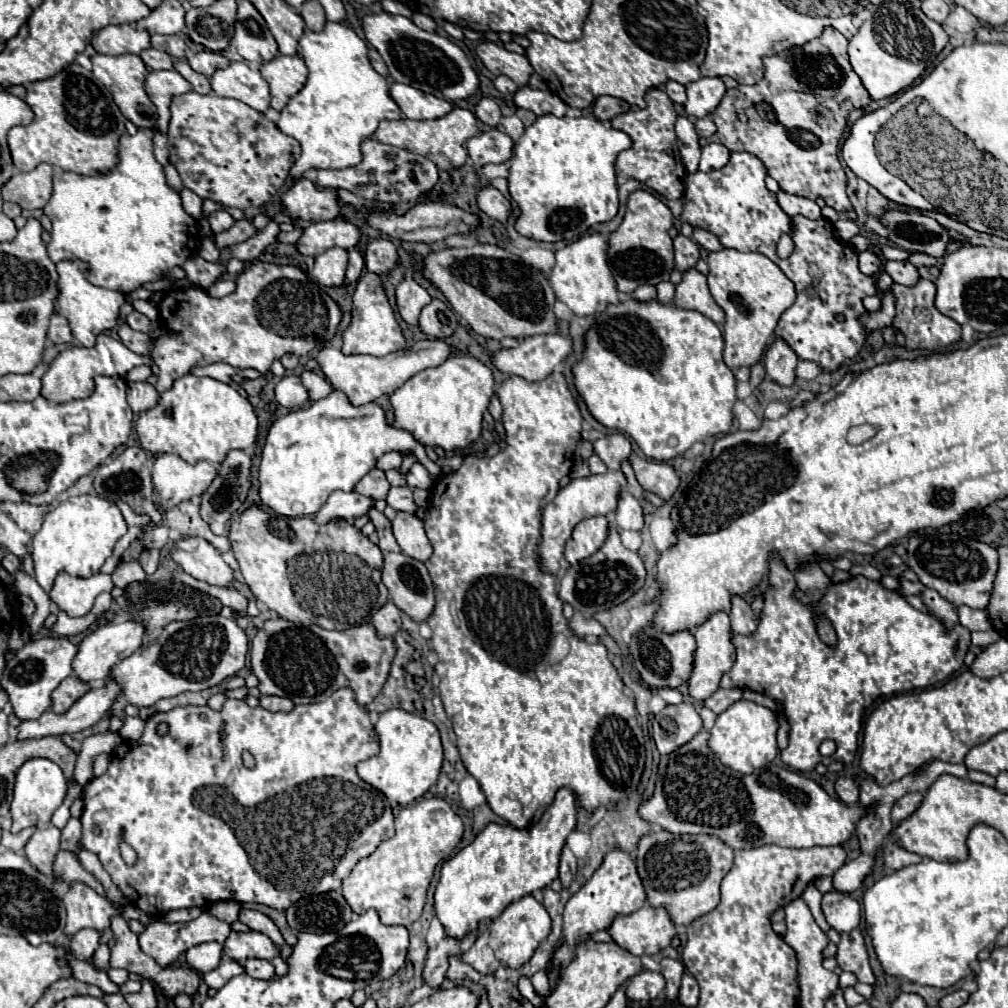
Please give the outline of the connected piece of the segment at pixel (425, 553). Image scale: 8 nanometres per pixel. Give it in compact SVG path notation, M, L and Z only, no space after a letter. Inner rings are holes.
M398 512L392 520L392 530L402 554L420 562L426 562L430 558L432 546L424 534L424 524L414 514Z

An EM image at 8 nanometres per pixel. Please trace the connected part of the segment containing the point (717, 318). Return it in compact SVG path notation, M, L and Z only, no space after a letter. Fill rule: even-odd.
M690 268L682 274L682 282L676 286L674 306L684 308L684 310L696 310L696 312L708 316L718 326L722 326L726 320L724 310L716 304L716 300L712 298L712 294L708 290L706 276L700 274L696 268Z

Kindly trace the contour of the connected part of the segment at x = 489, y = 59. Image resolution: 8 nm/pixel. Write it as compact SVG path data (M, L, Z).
M482 42L476 48L476 54L480 56L480 60L484 62L484 66L492 72L492 74L504 74L508 78L512 78L518 86L526 86L528 78L532 76L534 68L528 62L528 58L524 54L514 54L508 52L506 48L494 44L494 42Z

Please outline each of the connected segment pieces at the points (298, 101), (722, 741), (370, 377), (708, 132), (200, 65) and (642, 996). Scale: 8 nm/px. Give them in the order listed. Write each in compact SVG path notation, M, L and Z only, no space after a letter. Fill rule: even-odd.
M328 22L320 34L306 30L304 36L300 38L300 48L302 48L304 62L308 66L308 80L306 80L304 88L294 98L290 98L286 108L280 112L280 120L276 122L276 126L284 134L296 138L302 146L302 154L294 162L290 176L298 178L310 168L350 168L350 166L356 166L362 160L362 152L360 152L362 140L370 138L374 134L380 120L400 120L402 118L398 104L390 96L388 82L384 76L380 76L372 68L372 64L368 60L366 42L352 28L343 23Z
M738 700L716 718L716 724L710 730L708 746L724 766L742 774L752 774L756 768L764 768L776 758L776 730L776 716L768 708L754 704L750 700Z
M432 338L432 340L420 340L408 350L400 350L400 352L394 352L394 354L388 354L382 358L344 356L340 350L326 346L316 352L316 362L318 362L322 374L328 378L328 382L336 390L344 392L352 406L362 406L362 404L374 402L376 398L380 398L384 394L390 394L390 390L396 390L398 386L402 386L410 376L414 376L430 366L438 366L438 362L444 362L448 356L450 356L448 344Z
M706 116L706 118L696 120L696 130L698 130L698 134L700 134L702 138L710 138L710 136L716 132L716 126L714 126L712 118Z
M204 50L204 52L198 52L194 54L192 58L188 58L188 64L192 70L204 74L204 76L212 76L218 68L226 68L228 66L228 58L224 58L220 52L210 52L210 50Z
M642 970L640 974L632 976L626 984L628 1000L654 1000L664 992L664 978L660 972Z

